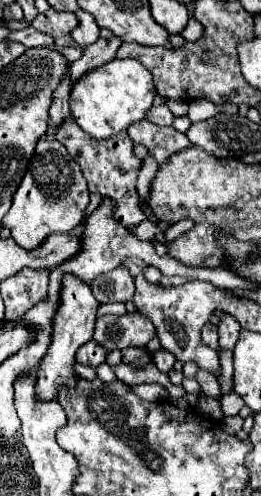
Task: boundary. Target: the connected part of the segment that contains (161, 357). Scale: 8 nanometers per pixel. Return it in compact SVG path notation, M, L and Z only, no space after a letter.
M159 349L159 351L151 353L151 355L153 355L153 363L155 363L155 367L157 367L159 371L167 373L169 369L173 369L175 357L173 357L173 353L169 353L167 349Z

